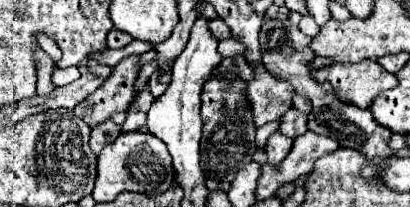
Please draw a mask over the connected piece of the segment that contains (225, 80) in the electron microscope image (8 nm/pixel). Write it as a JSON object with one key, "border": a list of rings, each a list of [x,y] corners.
{"border":[[[242,53],[234,57],[222,57],[212,75],[202,85],[202,141],[200,141],[200,167],[208,179],[232,181],[234,173],[252,161],[256,153],[256,125],[250,101],[246,97],[248,81],[254,77],[254,69],[248,65]]]}

